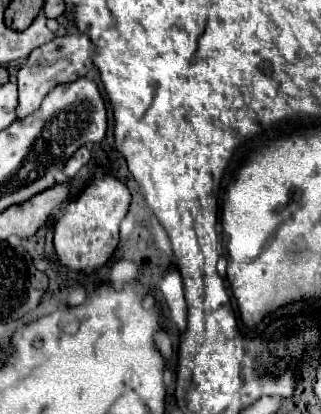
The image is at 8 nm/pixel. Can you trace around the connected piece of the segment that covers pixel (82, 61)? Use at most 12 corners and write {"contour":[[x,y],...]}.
{"contour":[[88,32],[56,36],[18,70],[16,118],[94,66]]}

